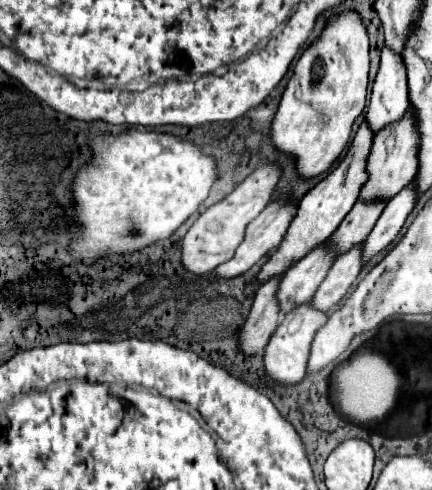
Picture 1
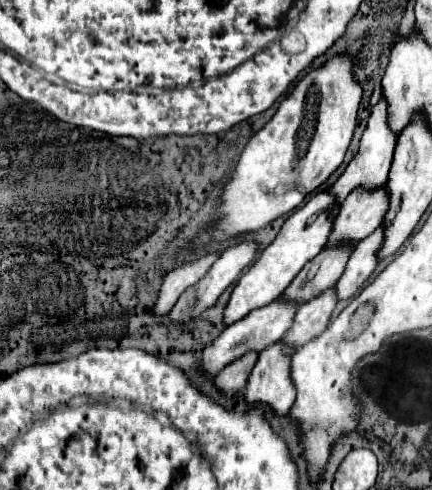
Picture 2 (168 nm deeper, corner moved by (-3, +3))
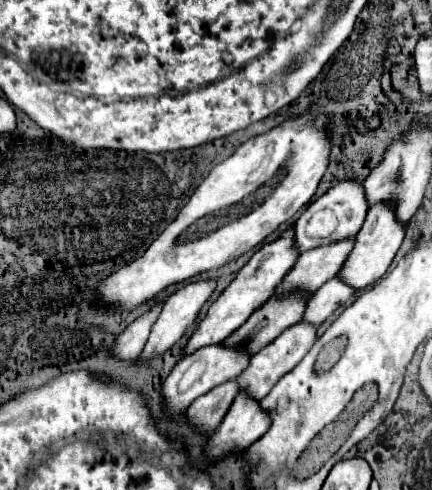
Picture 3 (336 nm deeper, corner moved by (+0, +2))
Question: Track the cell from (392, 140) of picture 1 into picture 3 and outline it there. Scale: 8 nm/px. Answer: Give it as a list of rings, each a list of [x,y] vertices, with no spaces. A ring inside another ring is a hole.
[[[348,238],[348,242],[332,242],[332,246],[318,246],[316,250],[306,250],[300,254],[290,274],[276,288],[276,294],[298,288],[308,290],[310,294],[316,292],[324,282],[338,274],[344,258],[352,252],[354,240],[356,238]]]

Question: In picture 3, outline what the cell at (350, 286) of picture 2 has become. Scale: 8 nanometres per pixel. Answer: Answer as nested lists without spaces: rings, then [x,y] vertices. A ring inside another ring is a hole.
[[[334,276],[312,294],[312,300],[308,302],[304,312],[304,320],[316,326],[322,324],[338,306],[342,306],[354,294],[356,290],[352,290],[352,286],[346,286],[346,282],[340,282],[340,276]]]

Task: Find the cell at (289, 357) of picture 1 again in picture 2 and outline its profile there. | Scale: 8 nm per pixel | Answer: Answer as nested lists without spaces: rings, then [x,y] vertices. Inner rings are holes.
[[[275,343],[267,347],[259,355],[249,375],[249,383],[245,387],[245,401],[249,405],[265,403],[273,409],[277,417],[285,415],[295,401],[295,387],[291,385],[289,365],[291,353],[283,353],[283,345]]]

